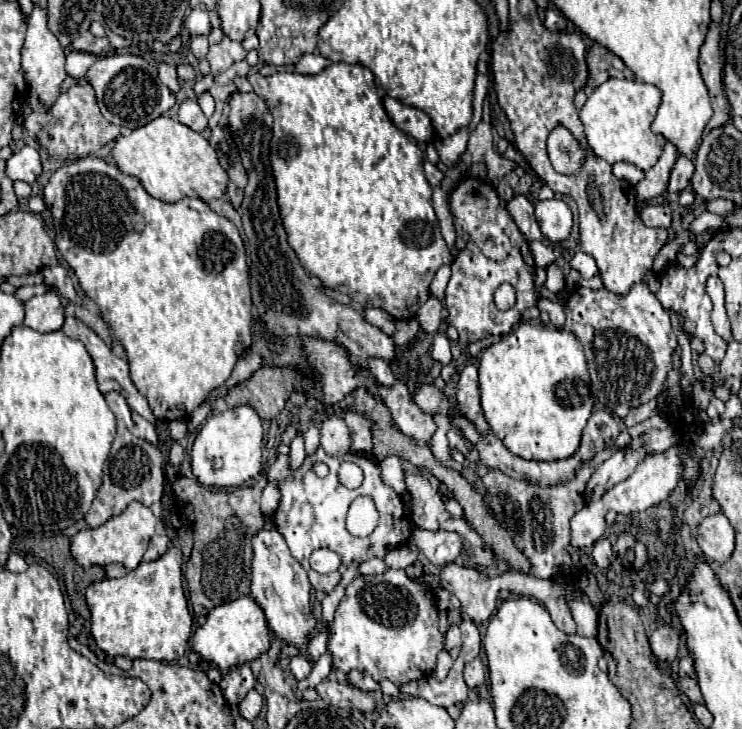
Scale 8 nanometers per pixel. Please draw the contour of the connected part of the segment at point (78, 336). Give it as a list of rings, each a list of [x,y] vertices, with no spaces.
[[[73,316],[65,318],[63,332],[69,338],[75,338],[75,340],[85,344],[85,348],[87,348],[89,356],[93,358],[93,364],[95,364],[95,374],[97,374],[97,384],[99,384],[101,394],[107,394],[111,390],[121,392],[129,400],[131,410],[135,410],[143,418],[155,422],[155,416],[149,410],[147,400],[139,394],[139,390],[131,382],[129,366],[127,366],[125,358],[117,358],[111,352],[111,348],[89,326],[85,326],[79,318],[73,318]]]

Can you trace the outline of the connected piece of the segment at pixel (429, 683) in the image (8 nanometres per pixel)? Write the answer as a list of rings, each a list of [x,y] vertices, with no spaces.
[[[459,656],[443,682],[419,678],[419,680],[401,684],[399,686],[401,694],[407,694],[407,696],[417,694],[419,698],[425,698],[427,702],[431,702],[435,706],[443,706],[443,708],[447,708],[451,704],[461,704],[467,700],[467,692],[469,692],[467,684],[463,682],[463,664],[465,664],[465,660]]]

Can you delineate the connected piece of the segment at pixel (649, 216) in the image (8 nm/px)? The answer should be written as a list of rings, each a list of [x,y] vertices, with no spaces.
[[[645,204],[639,210],[641,220],[653,228],[669,228],[671,226],[671,206],[669,204]]]

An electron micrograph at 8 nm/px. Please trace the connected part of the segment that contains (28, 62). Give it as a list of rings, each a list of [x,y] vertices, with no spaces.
[[[35,6],[27,20],[27,36],[23,44],[21,64],[23,64],[23,72],[25,72],[29,90],[39,96],[43,106],[51,106],[59,96],[59,84],[65,80],[67,72],[65,72],[65,52],[59,40],[55,38],[55,34],[47,28],[47,10],[41,6]]]

